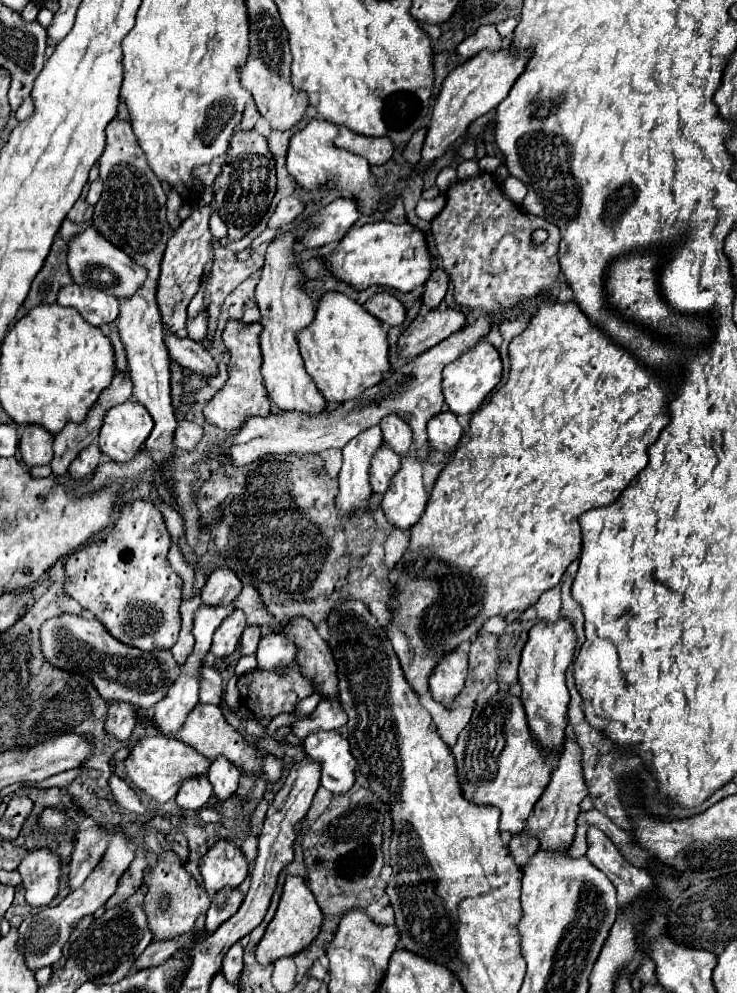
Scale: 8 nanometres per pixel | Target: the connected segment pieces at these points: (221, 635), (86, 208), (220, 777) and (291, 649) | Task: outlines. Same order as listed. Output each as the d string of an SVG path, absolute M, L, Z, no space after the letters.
M236 608L234 614L230 614L220 624L220 628L214 632L214 642L212 642L210 652L218 658L230 656L238 648L238 642L240 642L240 636L242 636L244 628L246 628L246 616L244 616L242 610Z
M78 200L74 206L72 206L72 210L68 212L68 218L72 220L72 222L88 222L88 220L92 220L92 206L88 204L88 202L84 202L84 200Z
M226 758L212 760L212 766L208 770L208 780L214 786L214 796L218 798L218 802L224 802L236 794L238 778L240 770L234 768Z
M268 634L260 640L256 660L258 668L284 672L288 666L296 664L298 646L286 638L286 634Z

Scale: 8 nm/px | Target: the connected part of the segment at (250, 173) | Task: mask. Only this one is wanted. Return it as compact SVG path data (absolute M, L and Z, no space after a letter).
M240 130L230 138L230 148L222 172L214 180L214 202L220 218L228 226L228 240L244 238L268 212L276 194L276 166L266 138L256 130Z

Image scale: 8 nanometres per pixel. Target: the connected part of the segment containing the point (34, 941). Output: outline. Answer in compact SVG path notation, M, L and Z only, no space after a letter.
M118 826L110 844L108 844L108 848L106 848L106 854L102 856L102 862L90 872L90 878L86 878L86 882L78 890L70 892L58 906L42 908L40 914L34 914L20 924L20 928L18 928L18 934L20 934L18 950L24 954L30 970L36 972L38 968L52 966L60 960L62 946L64 946L64 942L68 942L72 926L76 926L82 916L94 914L100 906L104 906L104 902L116 892L118 880L126 872L126 868L130 866L132 860L134 860L134 850L130 848L130 838L126 836L124 826Z

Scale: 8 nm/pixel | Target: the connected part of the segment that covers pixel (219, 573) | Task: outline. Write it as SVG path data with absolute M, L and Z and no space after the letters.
M222 566L208 576L202 588L202 604L206 606L230 604L240 594L240 590L242 590L242 582L234 574L234 570Z

